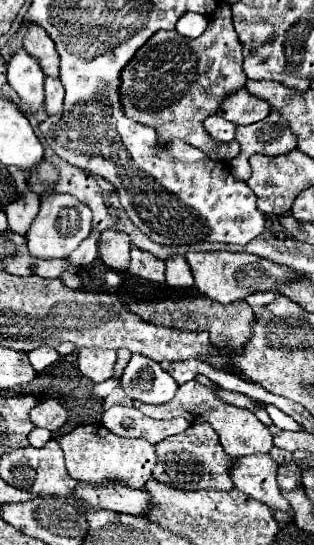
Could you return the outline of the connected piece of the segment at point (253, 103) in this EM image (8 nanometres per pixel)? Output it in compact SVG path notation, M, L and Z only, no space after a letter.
M236 90L232 96L228 94L228 98L224 98L218 114L222 118L226 118L228 122L234 122L236 126L248 126L254 122L260 122L262 118L266 118L270 114L270 106L268 102L248 94L248 90Z

